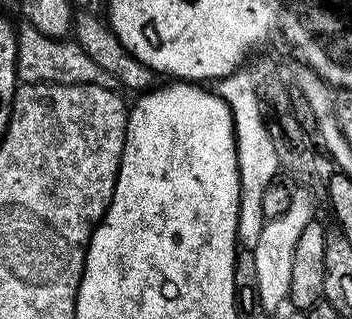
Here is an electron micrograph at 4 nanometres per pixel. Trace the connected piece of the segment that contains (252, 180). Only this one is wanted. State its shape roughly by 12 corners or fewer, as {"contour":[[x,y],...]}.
{"contour":[[248,71],[216,81],[233,115],[246,249],[267,228],[261,199],[281,164]]}

